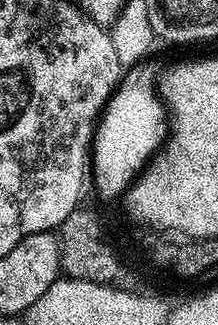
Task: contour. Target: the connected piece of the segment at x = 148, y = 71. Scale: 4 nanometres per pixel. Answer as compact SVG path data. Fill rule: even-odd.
M152 60L140 61L123 72L97 122L90 169L92 187L104 201L119 200L167 140L170 119L158 88L162 71Z

